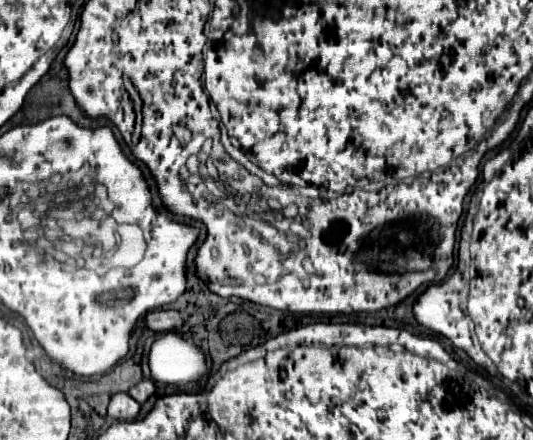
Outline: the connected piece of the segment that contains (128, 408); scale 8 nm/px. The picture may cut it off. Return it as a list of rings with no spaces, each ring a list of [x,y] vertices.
[[[114,394],[108,404],[108,414],[114,420],[134,420],[140,412],[140,404],[128,394]]]

